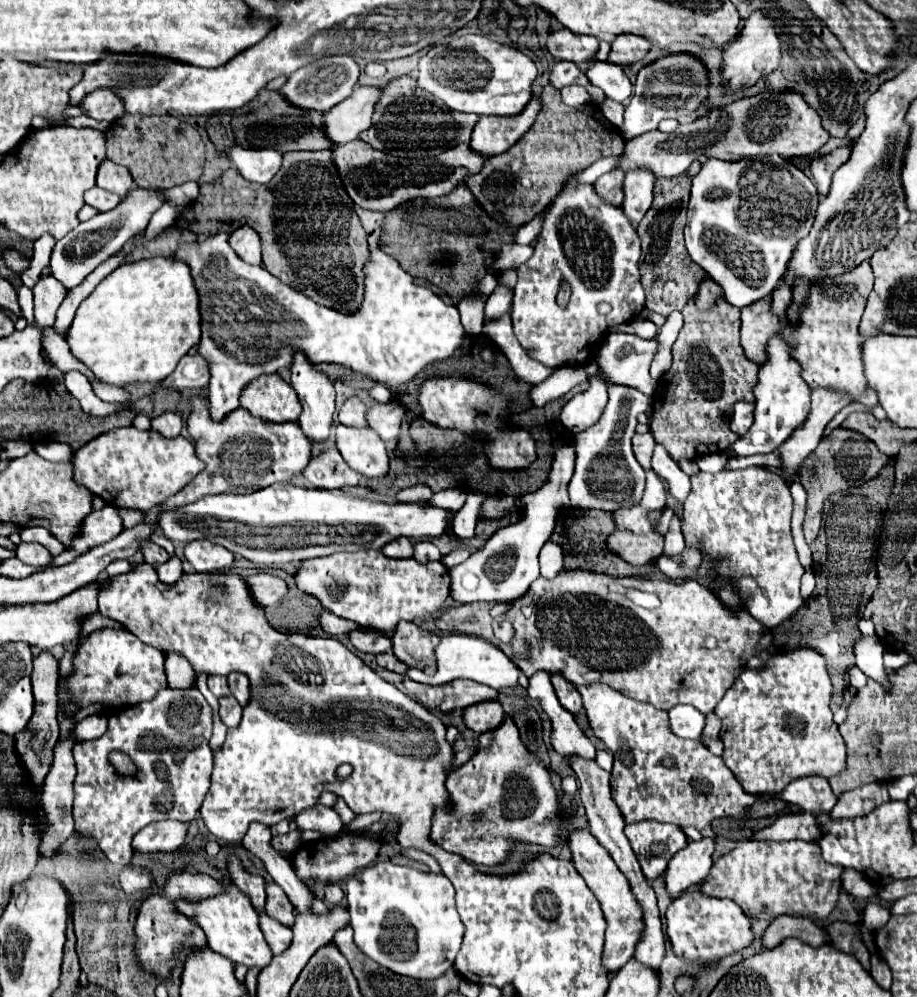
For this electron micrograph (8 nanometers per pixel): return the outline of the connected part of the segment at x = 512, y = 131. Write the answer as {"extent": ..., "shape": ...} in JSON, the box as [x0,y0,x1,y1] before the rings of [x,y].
{"extent":[470,96,542,156],"shape":[[[532,96],[530,104],[514,116],[480,116],[474,126],[470,146],[484,156],[496,156],[512,148],[534,124],[542,108],[540,96]]]}

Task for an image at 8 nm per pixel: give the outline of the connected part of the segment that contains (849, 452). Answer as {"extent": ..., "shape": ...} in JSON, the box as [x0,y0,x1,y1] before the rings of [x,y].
{"extent":[798,428,890,544],"shape":[[[836,428],[830,436],[822,438],[818,448],[804,460],[804,464],[798,470],[798,480],[802,482],[802,486],[808,492],[808,500],[806,500],[806,518],[804,518],[804,538],[808,544],[812,544],[818,536],[818,530],[822,526],[822,504],[824,500],[832,494],[832,492],[840,492],[840,490],[848,490],[852,484],[862,484],[870,478],[874,478],[886,464],[890,458],[886,458],[886,454],[882,454],[872,440],[862,438],[856,432],[844,430],[844,428]]]}

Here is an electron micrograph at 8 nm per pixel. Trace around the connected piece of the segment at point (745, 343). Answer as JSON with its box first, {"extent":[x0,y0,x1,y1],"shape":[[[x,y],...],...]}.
{"extent":[740,298,778,364],"shape":[[[766,298],[742,310],[740,336],[742,336],[742,348],[750,360],[758,364],[766,360],[764,346],[774,332],[778,332],[778,318],[766,308]]]}

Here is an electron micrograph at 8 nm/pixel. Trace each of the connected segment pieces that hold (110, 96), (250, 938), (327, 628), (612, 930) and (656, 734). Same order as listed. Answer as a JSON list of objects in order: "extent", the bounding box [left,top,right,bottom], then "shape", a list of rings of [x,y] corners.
[{"extent":[80,88,124,122],"shape":[[[106,88],[86,94],[80,108],[84,108],[86,116],[90,116],[94,120],[106,120],[106,122],[114,122],[116,118],[120,118],[124,114],[122,104],[118,104],[118,98],[114,96],[114,92],[106,90]]]},{"extent":[178,884,272,968],"shape":[[[230,884],[228,892],[218,894],[214,898],[206,898],[198,904],[190,904],[190,902],[178,902],[178,910],[182,914],[188,914],[194,922],[198,922],[202,926],[202,930],[206,932],[208,938],[208,948],[230,958],[236,964],[244,964],[248,968],[266,968],[272,962],[272,950],[264,938],[264,932],[260,928],[260,916],[258,912],[252,908],[250,900],[246,900],[246,896],[242,896],[242,892]]]},{"extent":[320,612,362,636],"shape":[[[322,612],[320,624],[322,624],[324,632],[330,634],[330,636],[340,636],[340,634],[348,634],[352,630],[362,630],[362,626],[358,626],[358,624],[354,624],[350,620],[342,620],[342,618],[334,616],[332,612]]]},{"extent":[568,828,642,976],"shape":[[[574,828],[568,836],[568,848],[572,854],[572,864],[574,868],[580,872],[580,876],[586,880],[588,888],[594,892],[594,896],[598,898],[604,918],[608,922],[606,928],[606,946],[604,946],[604,954],[602,954],[602,964],[608,970],[608,974],[612,976],[614,972],[618,972],[618,968],[622,968],[634,954],[634,946],[640,938],[642,932],[642,918],[640,918],[640,906],[636,902],[636,898],[630,892],[628,880],[626,876],[618,870],[618,866],[614,864],[614,860],[610,860],[608,852],[598,844],[598,840],[594,840],[594,836],[590,836],[590,832],[586,828]]]},{"extent":[580,684,836,830],"shape":[[[604,684],[580,686],[594,734],[614,752],[612,768],[612,798],[622,812],[626,824],[640,820],[658,820],[680,828],[694,826],[704,830],[714,818],[742,818],[744,808],[756,798],[780,798],[804,812],[828,812],[836,804],[836,796],[822,776],[806,776],[788,784],[782,794],[746,794],[738,778],[724,764],[722,756],[714,756],[700,740],[686,740],[672,732],[668,712],[652,704],[642,704],[610,690]]]}]

